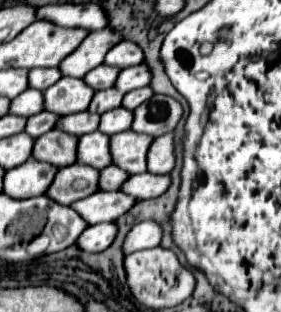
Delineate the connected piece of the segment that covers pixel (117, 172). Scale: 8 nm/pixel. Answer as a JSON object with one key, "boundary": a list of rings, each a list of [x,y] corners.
{"boundary":[[[112,164],[104,170],[100,170],[100,190],[120,190],[120,186],[122,186],[122,182],[126,182],[126,178],[130,178],[130,174],[126,174],[122,168]]]}

